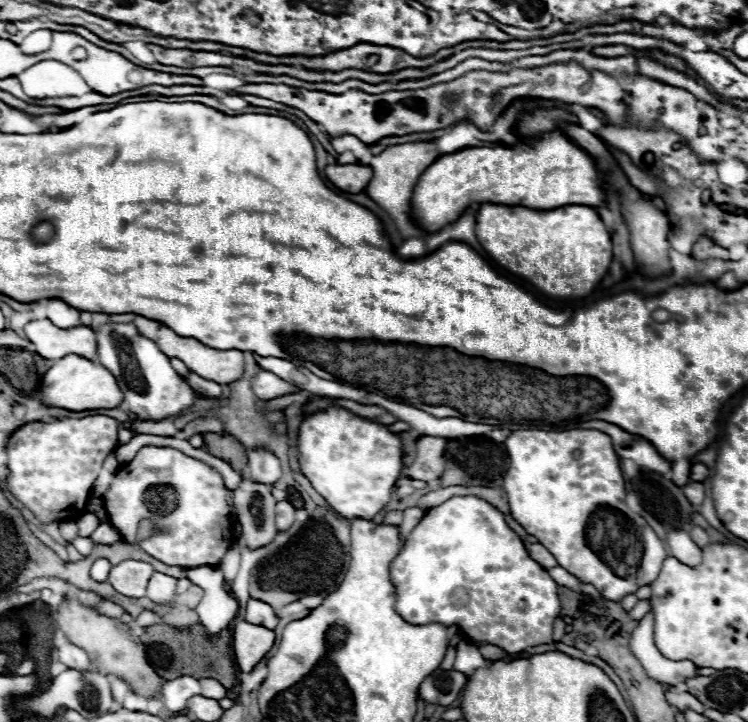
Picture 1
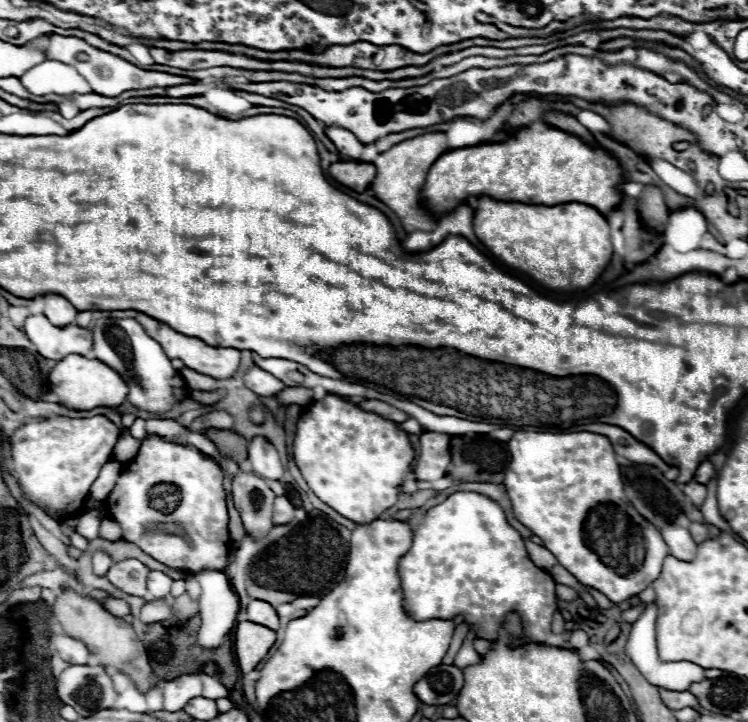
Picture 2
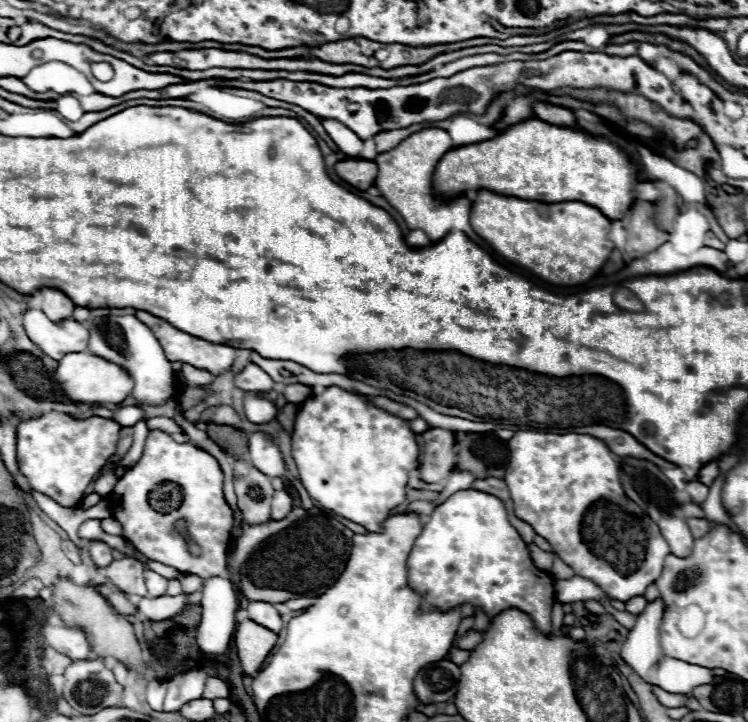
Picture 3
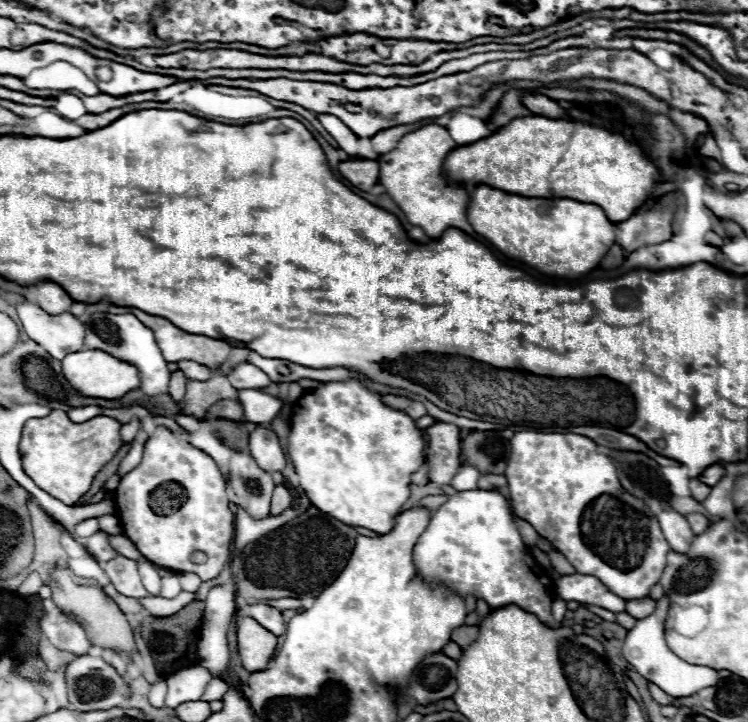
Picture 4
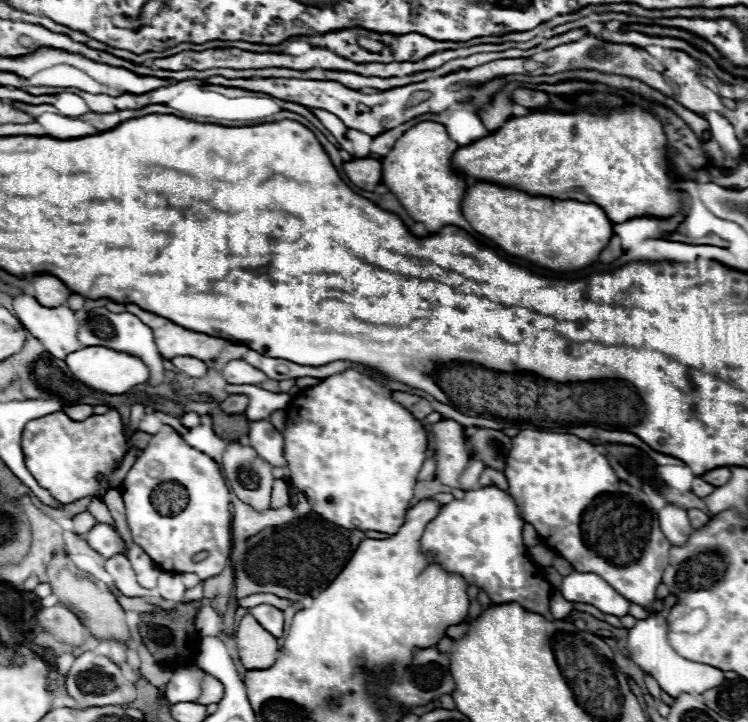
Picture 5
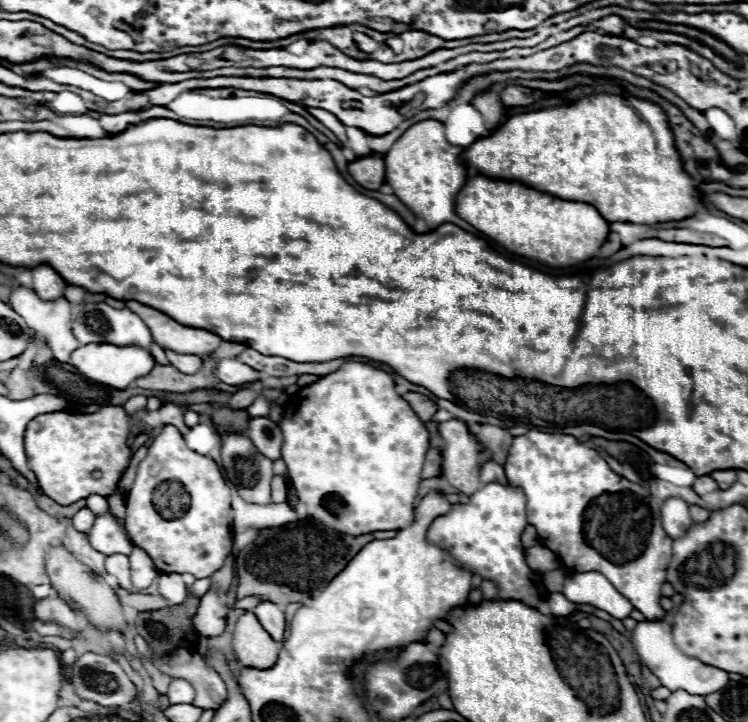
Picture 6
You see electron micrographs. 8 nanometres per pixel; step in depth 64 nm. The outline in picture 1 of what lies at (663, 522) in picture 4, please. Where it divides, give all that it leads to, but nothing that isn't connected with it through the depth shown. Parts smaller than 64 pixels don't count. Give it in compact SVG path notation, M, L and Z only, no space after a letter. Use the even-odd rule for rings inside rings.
M674 530L668 534L668 546L672 550L672 556L686 566L700 566L702 562L702 550L692 542L688 532Z

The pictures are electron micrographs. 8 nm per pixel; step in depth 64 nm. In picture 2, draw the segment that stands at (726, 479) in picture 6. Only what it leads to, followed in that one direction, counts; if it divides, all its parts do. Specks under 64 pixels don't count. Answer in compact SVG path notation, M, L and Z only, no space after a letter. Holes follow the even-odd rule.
M702 462L702 464L696 468L696 476L694 476L694 480L700 482L700 484L706 484L712 476L714 476L714 466L712 466L710 462Z

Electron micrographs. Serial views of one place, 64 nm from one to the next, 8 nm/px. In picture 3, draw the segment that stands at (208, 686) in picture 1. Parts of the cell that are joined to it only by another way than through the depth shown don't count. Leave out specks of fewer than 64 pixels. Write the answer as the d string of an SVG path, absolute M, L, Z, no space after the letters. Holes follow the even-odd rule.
M214 678L214 694L204 694L204 698L216 700L216 698L228 698L228 694L230 694L228 684L224 680L220 680L220 678Z

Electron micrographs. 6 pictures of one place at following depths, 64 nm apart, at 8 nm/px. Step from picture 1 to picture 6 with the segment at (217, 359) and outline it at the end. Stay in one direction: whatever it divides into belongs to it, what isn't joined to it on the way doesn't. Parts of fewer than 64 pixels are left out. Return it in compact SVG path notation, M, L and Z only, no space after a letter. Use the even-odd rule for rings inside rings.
M130 300L126 302L126 308L138 314L146 322L146 326L154 336L154 342L160 344L164 350L172 350L178 354L204 356L204 354L214 354L222 342L222 338L212 332L182 326L172 318L168 318L166 314L160 314L158 310L152 310L140 302Z

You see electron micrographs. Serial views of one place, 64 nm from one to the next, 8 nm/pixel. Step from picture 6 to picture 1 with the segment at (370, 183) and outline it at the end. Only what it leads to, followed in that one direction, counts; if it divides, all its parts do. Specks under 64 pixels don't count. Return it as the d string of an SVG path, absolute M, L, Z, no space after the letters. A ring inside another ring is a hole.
M334 164L334 166L326 166L324 174L340 190L350 192L350 194L358 194L370 182L372 168L370 166L360 166L360 164L346 164L346 166Z

